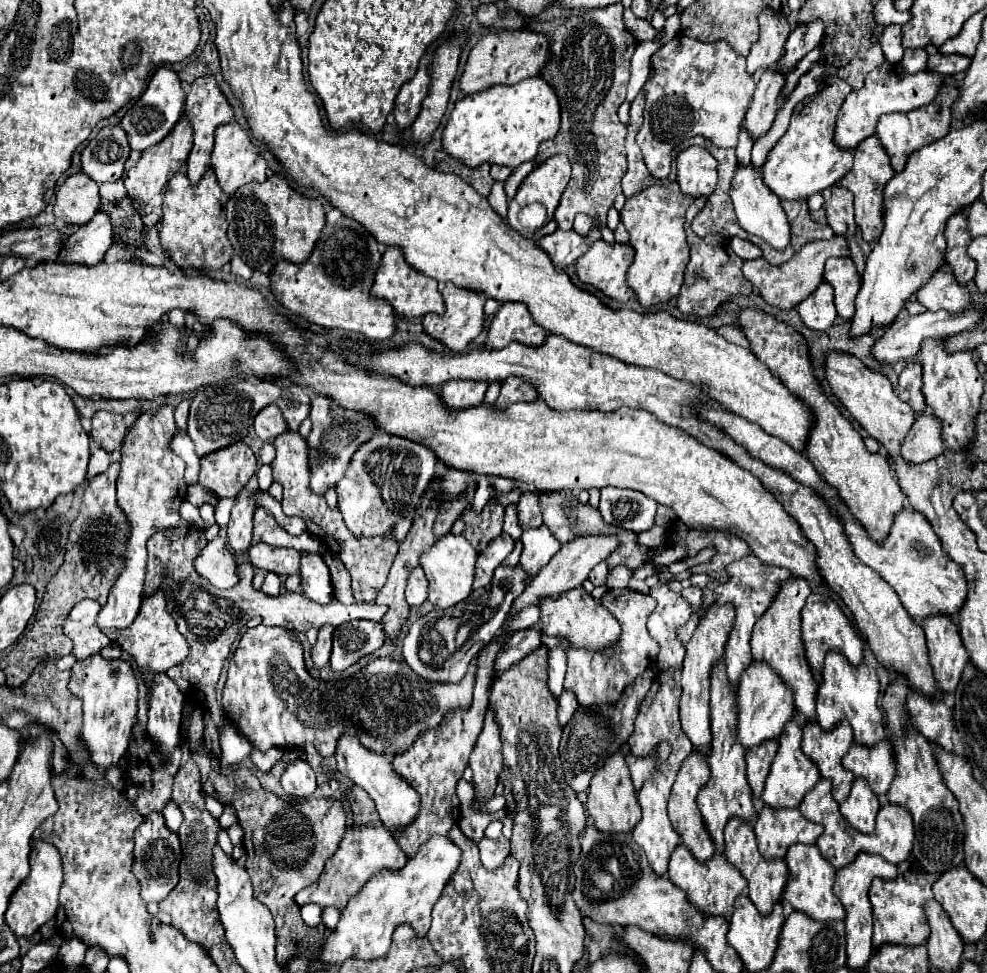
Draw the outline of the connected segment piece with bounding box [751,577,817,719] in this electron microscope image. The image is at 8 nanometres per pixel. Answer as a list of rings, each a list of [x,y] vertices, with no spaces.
[[[791,577],[787,581],[781,581],[781,587],[773,599],[773,603],[767,607],[767,611],[757,619],[753,633],[751,633],[751,653],[753,659],[769,663],[781,679],[793,689],[795,695],[795,707],[799,713],[803,713],[807,719],[813,719],[815,715],[815,697],[817,697],[817,681],[813,679],[813,673],[809,665],[805,663],[805,651],[801,647],[801,609],[805,605],[805,599],[809,597],[811,587],[803,577]]]

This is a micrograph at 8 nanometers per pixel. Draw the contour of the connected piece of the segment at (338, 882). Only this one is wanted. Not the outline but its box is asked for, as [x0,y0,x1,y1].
[295,825,407,909]

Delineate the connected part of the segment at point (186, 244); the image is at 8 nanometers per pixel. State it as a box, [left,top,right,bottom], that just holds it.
[159,171,231,269]

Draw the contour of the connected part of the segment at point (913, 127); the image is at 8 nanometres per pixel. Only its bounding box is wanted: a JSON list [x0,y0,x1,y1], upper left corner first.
[875,75,959,173]

